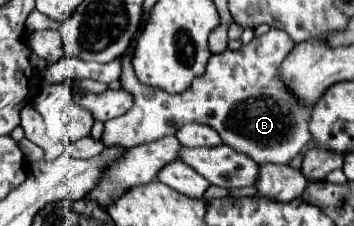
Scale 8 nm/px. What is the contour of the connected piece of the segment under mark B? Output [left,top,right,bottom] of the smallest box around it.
[101,28,311,164]

